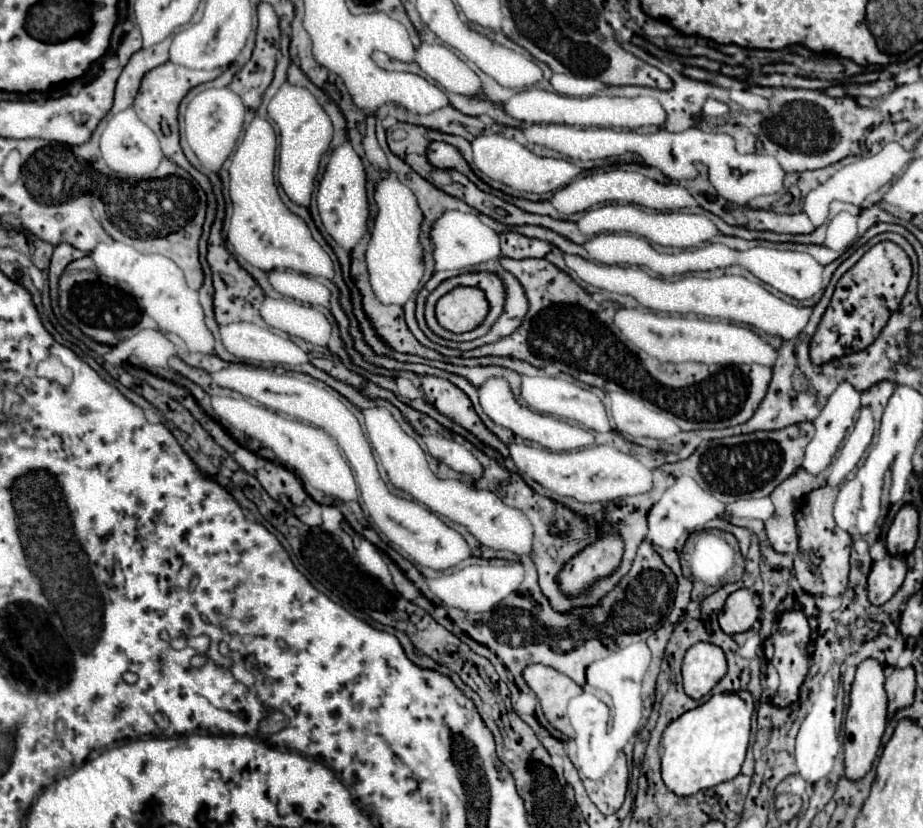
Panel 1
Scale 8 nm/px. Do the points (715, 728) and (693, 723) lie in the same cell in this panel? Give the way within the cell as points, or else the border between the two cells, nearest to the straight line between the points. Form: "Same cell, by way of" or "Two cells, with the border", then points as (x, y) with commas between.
Same cell, by way of (704, 725)

